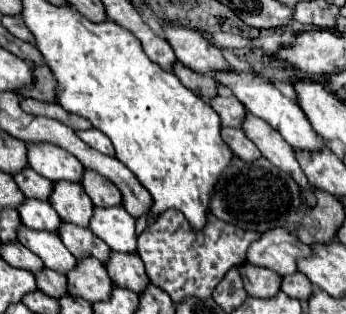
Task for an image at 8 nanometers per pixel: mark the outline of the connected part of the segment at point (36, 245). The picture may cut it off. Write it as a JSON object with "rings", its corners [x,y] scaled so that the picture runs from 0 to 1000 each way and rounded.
{"rings":[[[64,720],[52,745],[58,745],[58,771],[81,796],[92,796],[104,815],[116,815],[133,854],[173,866],[173,873],[197,873],[202,860],[220,854],[220,822],[173,771],[173,752],[150,739],[81,732],[75,720]]]}

